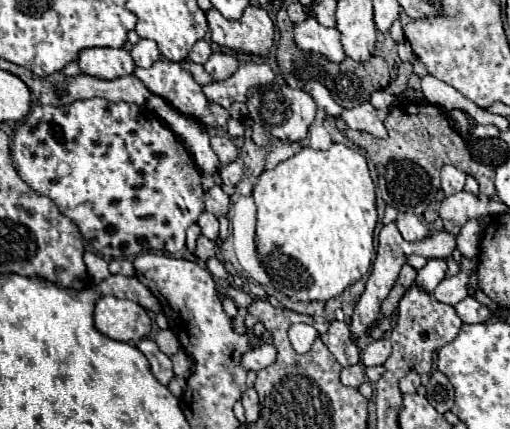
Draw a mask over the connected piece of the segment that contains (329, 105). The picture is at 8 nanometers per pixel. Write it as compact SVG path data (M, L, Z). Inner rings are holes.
M306 81L306 87L308 87L310 95L314 97L314 101L318 103L318 107L322 107L328 115L332 115L332 117L340 117L342 115L344 109L330 97L328 89L322 83L318 83L318 81Z

